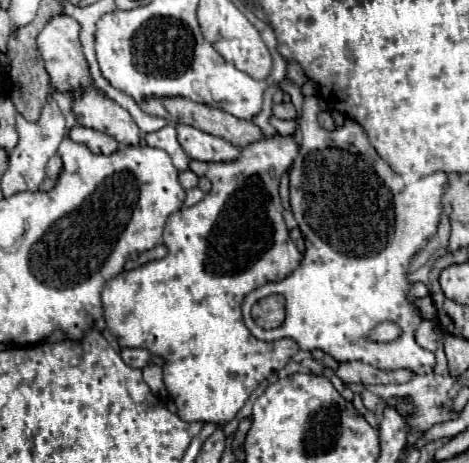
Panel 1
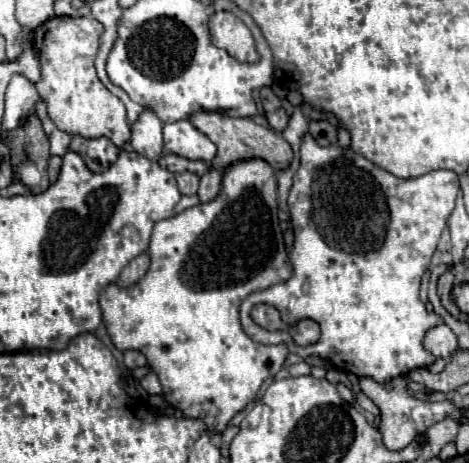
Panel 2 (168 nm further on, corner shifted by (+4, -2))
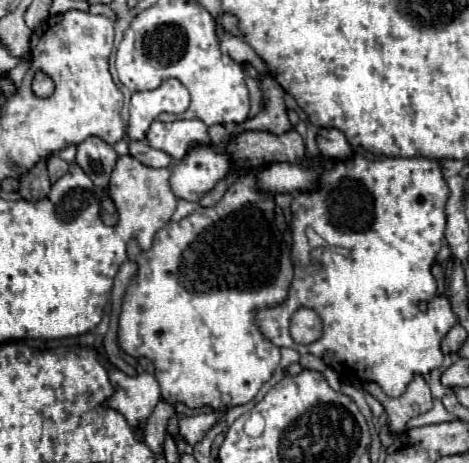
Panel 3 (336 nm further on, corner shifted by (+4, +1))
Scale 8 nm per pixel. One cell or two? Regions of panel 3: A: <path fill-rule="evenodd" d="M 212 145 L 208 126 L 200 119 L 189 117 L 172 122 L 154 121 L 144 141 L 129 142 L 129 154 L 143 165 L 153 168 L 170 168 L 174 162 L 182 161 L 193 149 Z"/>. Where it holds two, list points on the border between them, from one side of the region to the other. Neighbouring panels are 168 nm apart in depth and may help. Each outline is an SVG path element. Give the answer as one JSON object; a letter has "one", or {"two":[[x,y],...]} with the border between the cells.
{"A":{"two":[[146,139],[155,148],[164,150],[174,161]]}}

